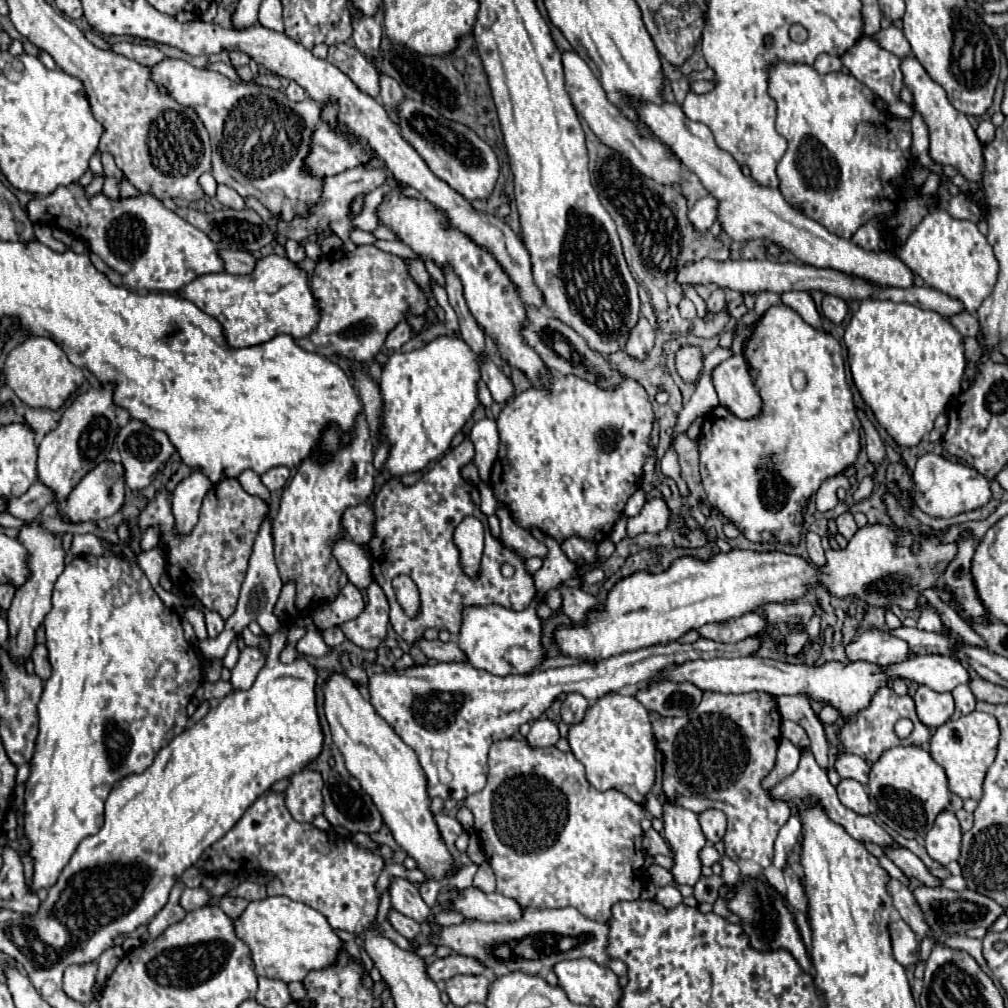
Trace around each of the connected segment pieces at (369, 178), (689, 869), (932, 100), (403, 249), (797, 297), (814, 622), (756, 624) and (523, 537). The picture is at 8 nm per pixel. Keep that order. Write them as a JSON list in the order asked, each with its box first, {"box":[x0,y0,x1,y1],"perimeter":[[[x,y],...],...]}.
[{"box":[287,166,391,252],"perimeter":[[[357,166],[353,170],[345,170],[341,174],[335,174],[335,176],[327,176],[325,178],[325,186],[323,186],[323,198],[321,198],[321,204],[311,208],[311,216],[309,218],[295,218],[293,222],[287,222],[287,238],[291,240],[297,240],[301,242],[305,236],[309,236],[311,232],[315,230],[323,230],[323,228],[333,228],[333,232],[343,240],[342,251],[352,252],[355,250],[356,245],[352,243],[349,235],[349,226],[351,226],[351,220],[349,220],[349,206],[353,202],[353,198],[357,194],[363,194],[363,192],[371,192],[375,190],[377,186],[385,184],[387,180],[391,178],[391,172],[387,170],[387,166],[373,166],[373,168],[365,168],[365,166]]]},{"box":[663,802,705,886],"perimeter":[[[663,802],[663,832],[673,852],[671,876],[679,886],[695,886],[701,878],[699,852],[705,848],[705,834],[697,822],[697,814]]]},{"box":[901,56,983,184],"perimeter":[[[907,56],[901,60],[901,72],[903,72],[903,82],[913,94],[913,110],[923,116],[923,122],[929,128],[929,156],[937,164],[949,164],[957,168],[967,180],[975,180],[977,184],[981,182],[981,172],[983,172],[983,144],[975,136],[973,126],[969,124],[967,116],[955,110],[945,94],[945,90],[929,78],[925,68],[919,64],[915,56]]]},{"box":[375,240,419,260],"perimeter":[[[377,240],[375,246],[379,246],[379,248],[385,250],[385,252],[391,252],[391,254],[395,254],[395,256],[401,256],[401,258],[405,258],[405,260],[417,260],[417,258],[419,258],[417,254],[413,254],[413,250],[409,250],[409,246],[405,246],[403,242],[397,242],[397,240],[393,240],[393,242]]]},{"box":[781,292,821,328],"perimeter":[[[785,292],[781,300],[785,306],[793,308],[807,324],[811,324],[813,328],[821,328],[821,316],[807,292]]]},{"box":[805,602,823,646],"perimeter":[[[817,602],[817,604],[815,604],[815,614],[813,614],[813,618],[805,624],[805,632],[809,634],[809,644],[811,644],[811,646],[819,640],[819,634],[821,634],[821,614],[823,614],[823,610],[821,610],[821,606],[819,606],[819,602]]]},{"box":[699,612,763,642],"perimeter":[[[755,612],[725,620],[725,622],[711,622],[701,626],[699,636],[707,638],[707,640],[715,640],[715,642],[741,642],[747,636],[757,634],[763,628],[763,618]]]},{"box":[495,506,547,558],"perimeter":[[[501,506],[495,512],[501,520],[501,542],[513,550],[517,550],[523,558],[531,558],[531,556],[539,556],[545,558],[547,556],[547,546],[537,540],[529,530],[517,526],[509,514],[509,510],[505,506]]]}]

